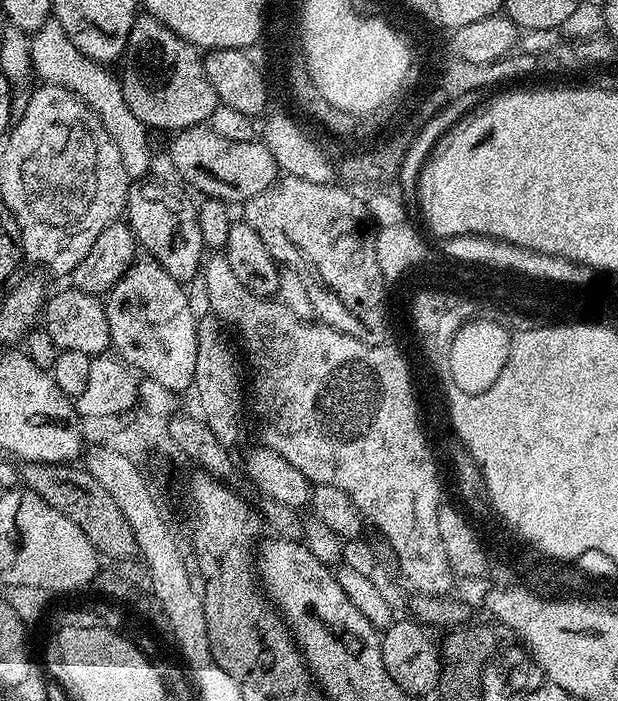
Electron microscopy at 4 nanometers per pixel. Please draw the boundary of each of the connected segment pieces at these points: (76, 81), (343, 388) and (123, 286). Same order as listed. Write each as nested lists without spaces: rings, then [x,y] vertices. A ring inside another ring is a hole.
[[[49,20],[35,33],[31,35],[31,62],[33,73],[43,82],[52,85],[62,86],[64,89],[70,90],[80,100],[90,105],[99,116],[99,120],[111,135],[111,140],[118,146],[118,152],[122,157],[123,169],[126,170],[129,179],[143,179],[149,172],[150,166],[150,144],[148,136],[149,129],[135,117],[130,111],[130,106],[126,105],[125,95],[122,94],[122,88],[119,79],[107,67],[100,65],[96,60],[86,58],[84,54],[76,46],[70,38],[66,37],[66,32],[62,26],[55,20]]]
[[[212,254],[207,257],[202,268],[202,281],[204,280],[204,292],[208,295],[208,304],[211,315],[217,316],[233,333],[240,335],[239,347],[244,347],[243,355],[246,357],[246,366],[252,370],[252,384],[250,380],[250,408],[256,411],[256,424],[260,427],[259,443],[265,448],[274,450],[295,466],[302,470],[306,478],[313,485],[325,484],[326,486],[338,486],[338,490],[346,490],[350,498],[358,506],[358,510],[365,516],[367,523],[372,524],[388,539],[390,547],[396,551],[400,559],[399,575],[409,580],[416,587],[417,593],[425,596],[447,596],[454,588],[454,573],[452,563],[448,561],[448,548],[442,542],[442,534],[438,530],[438,510],[442,506],[440,500],[440,472],[436,469],[436,460],[432,457],[432,448],[428,445],[428,436],[424,433],[424,424],[420,421],[420,408],[416,405],[416,392],[412,389],[412,372],[404,361],[404,356],[396,348],[391,348],[391,343],[367,344],[358,338],[354,338],[345,332],[339,332],[337,328],[330,327],[323,322],[313,322],[298,318],[287,306],[281,304],[279,299],[256,296],[238,282],[234,270],[230,270],[230,262],[222,254]]]
[[[140,258],[106,296],[108,325],[115,347],[120,347],[119,359],[140,368],[156,368],[155,383],[173,390],[191,389],[196,379],[198,316],[192,313],[184,288],[157,260]]]

